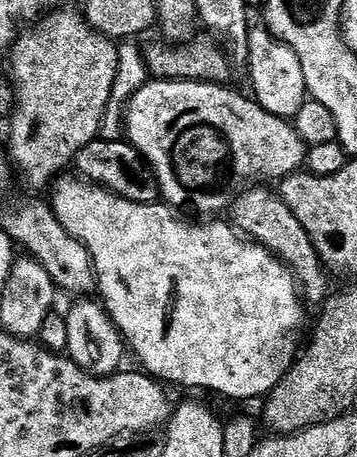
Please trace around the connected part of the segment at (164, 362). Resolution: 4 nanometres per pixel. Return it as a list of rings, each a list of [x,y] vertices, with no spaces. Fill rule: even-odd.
[[[170,209],[168,215],[156,217],[154,225],[152,225],[152,217],[148,213],[134,213],[132,215],[134,225],[132,227],[128,225],[128,229],[124,229],[124,227],[108,229],[106,233],[84,233],[82,231],[74,236],[88,250],[94,261],[96,289],[99,294],[102,292],[101,300],[104,302],[104,308],[109,313],[110,320],[117,325],[118,332],[122,334],[125,344],[129,348],[131,345],[135,355],[146,364],[145,372],[159,382],[171,381],[174,385],[187,385],[190,389],[211,389],[212,392],[219,393],[222,397],[235,397],[238,401],[250,401],[253,397],[265,398],[281,383],[295,356],[293,337],[294,332],[298,329],[298,324],[302,321],[302,305],[304,306],[298,283],[295,281],[293,273],[274,254],[263,248],[262,245],[249,239],[243,239],[236,232],[233,224],[227,223],[225,220],[222,222],[222,219],[214,219],[211,220],[214,221],[211,225],[191,223],[184,229],[182,221],[176,227],[176,223],[174,223],[176,219],[172,219],[173,213],[175,210]],[[146,233],[150,233],[150,235],[162,233],[162,235],[146,237]],[[158,247],[162,247],[162,255],[160,255],[162,259],[156,255]]]

